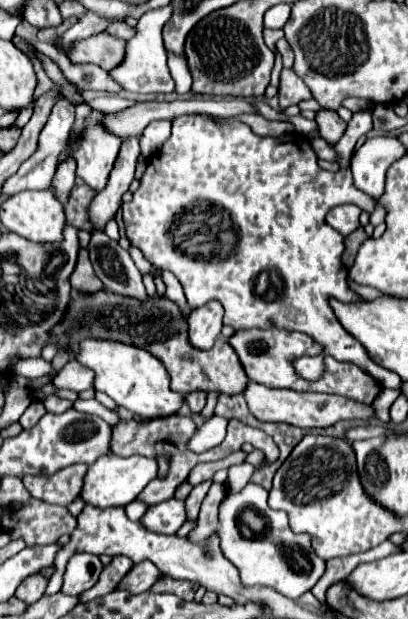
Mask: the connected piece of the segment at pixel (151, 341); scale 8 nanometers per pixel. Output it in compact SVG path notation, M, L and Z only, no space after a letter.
M72 290L72 302L70 302L62 322L54 328L52 342L58 340L60 348L68 346L72 350L76 350L74 346L78 346L80 340L84 340L84 338L108 338L108 340L120 340L120 342L140 346L164 362L164 366L172 378L172 390L180 392L184 396L190 392L196 392L196 390L218 392L218 394L242 394L246 390L248 376L244 376L244 368L240 366L236 352L232 350L232 346L226 340L218 340L216 348L210 348L210 350L194 350L194 346L190 346L190 342L188 342L188 324L180 316L178 306L174 302L170 302L168 298L156 296L150 300L152 302L142 304L136 298L128 298L128 296L114 296L114 294L102 294L102 292L82 296L76 290Z

